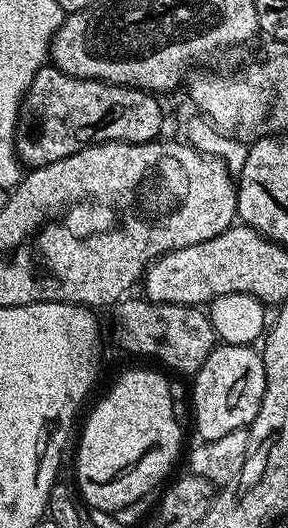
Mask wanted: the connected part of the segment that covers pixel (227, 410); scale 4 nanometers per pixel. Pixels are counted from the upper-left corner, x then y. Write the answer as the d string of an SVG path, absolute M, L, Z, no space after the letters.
M222 343L215 346L214 352L204 361L204 365L193 376L194 379L194 427L198 430L198 439L211 443L220 437L228 437L241 427L249 428L262 404L266 388L266 366L261 354L250 345L232 345Z

